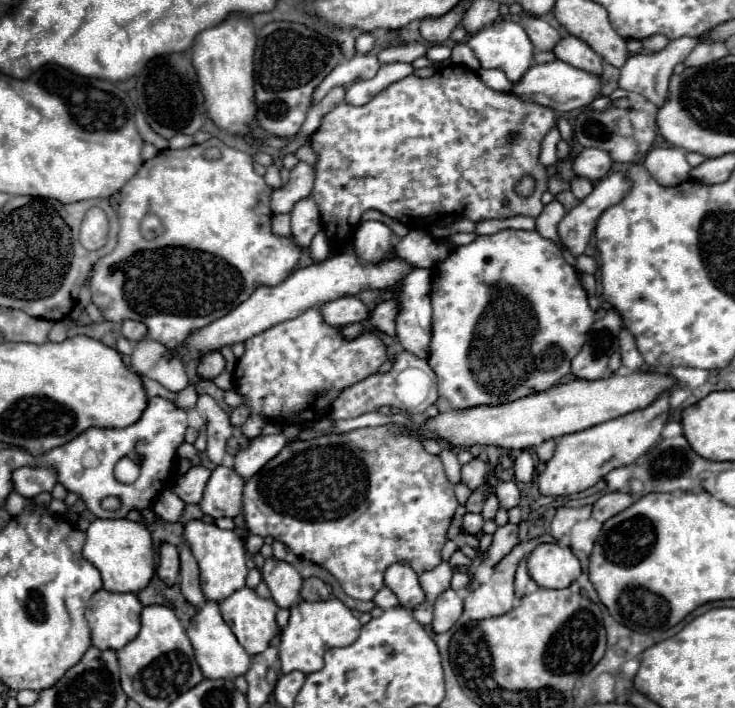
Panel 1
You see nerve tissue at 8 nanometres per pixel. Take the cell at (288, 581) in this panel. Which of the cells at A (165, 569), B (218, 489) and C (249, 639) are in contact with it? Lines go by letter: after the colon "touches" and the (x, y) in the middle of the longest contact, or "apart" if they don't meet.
A: apart
B: apart
C: touches (275, 603)

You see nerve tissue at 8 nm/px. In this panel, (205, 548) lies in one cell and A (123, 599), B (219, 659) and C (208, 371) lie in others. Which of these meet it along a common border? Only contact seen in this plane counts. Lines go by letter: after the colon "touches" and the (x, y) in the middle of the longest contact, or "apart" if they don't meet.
A: apart
B: touches (213, 601)
C: apart

